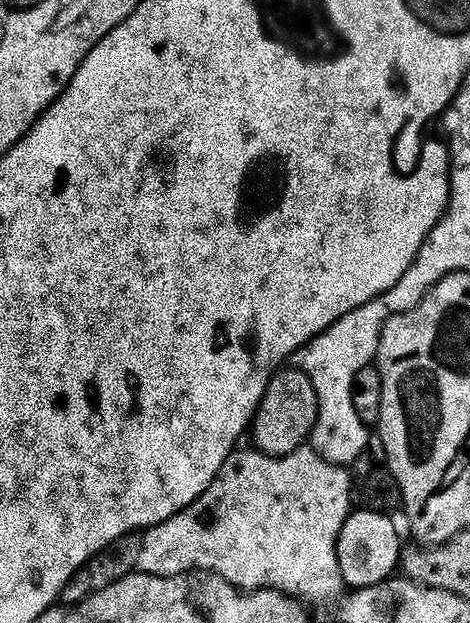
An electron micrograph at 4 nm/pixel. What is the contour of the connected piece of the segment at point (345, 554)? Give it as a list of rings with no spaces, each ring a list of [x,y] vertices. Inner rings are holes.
[[[356,510],[342,526],[336,553],[340,574],[349,589],[378,586],[383,580],[393,579],[395,572],[392,571],[400,568],[402,543],[400,544],[400,532],[392,519],[391,515],[382,512]]]

